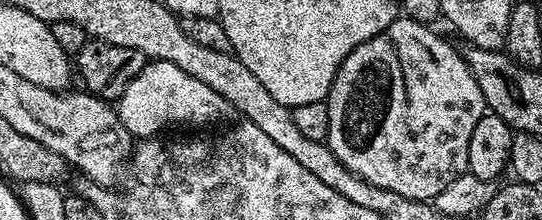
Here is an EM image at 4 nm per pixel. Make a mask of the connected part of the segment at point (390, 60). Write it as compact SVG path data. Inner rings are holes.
M397 17L374 39L366 39L346 55L326 98L330 115L326 143L336 158L374 187L386 187L386 191L395 191L406 199L429 203L468 172L470 134L486 112L482 87L464 62L463 52L434 30L409 17Z

